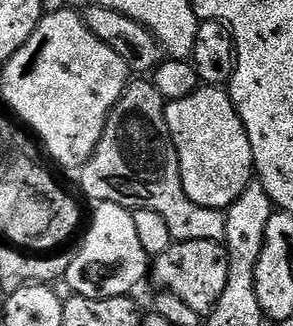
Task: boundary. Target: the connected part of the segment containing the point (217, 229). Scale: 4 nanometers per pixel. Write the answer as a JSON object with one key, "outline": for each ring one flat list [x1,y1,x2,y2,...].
{"outline":[[130,81,121,98,111,108,103,134,93,155,80,167,81,190,90,198,90,203,114,202,120,206,128,206,133,210,150,210,159,212,163,220,167,220,167,228,171,228,174,242,190,242,191,240,211,240,224,243,225,211,203,208,183,192,183,180,179,172,179,156,175,144,171,140,171,132,167,128,165,107,167,103,161,93,154,88,152,81]]}

